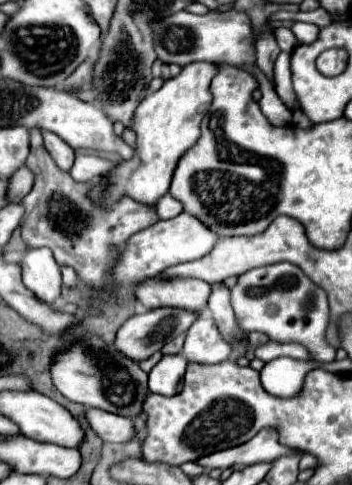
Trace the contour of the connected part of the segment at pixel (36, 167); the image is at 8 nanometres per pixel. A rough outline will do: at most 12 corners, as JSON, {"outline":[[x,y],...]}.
{"outline":[[30,128],[22,238],[110,290],[124,242],[158,220],[132,198],[110,210],[62,172]]}

